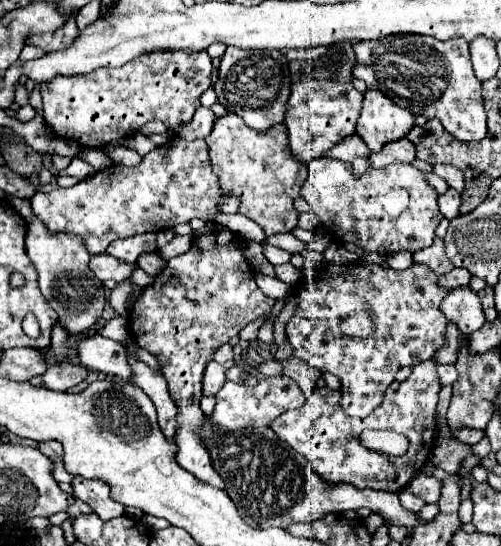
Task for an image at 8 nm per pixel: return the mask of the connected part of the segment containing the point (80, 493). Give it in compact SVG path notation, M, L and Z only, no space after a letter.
M75 477L71 485L73 485L73 495L85 501L103 521L123 515L125 507L111 499L109 485L103 485L101 481L87 481L83 477Z

